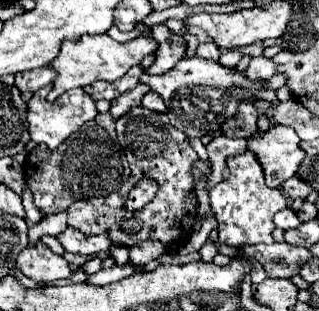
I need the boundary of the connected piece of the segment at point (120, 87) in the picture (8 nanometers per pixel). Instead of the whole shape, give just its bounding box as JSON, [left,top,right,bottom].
[84,74,138,100]

